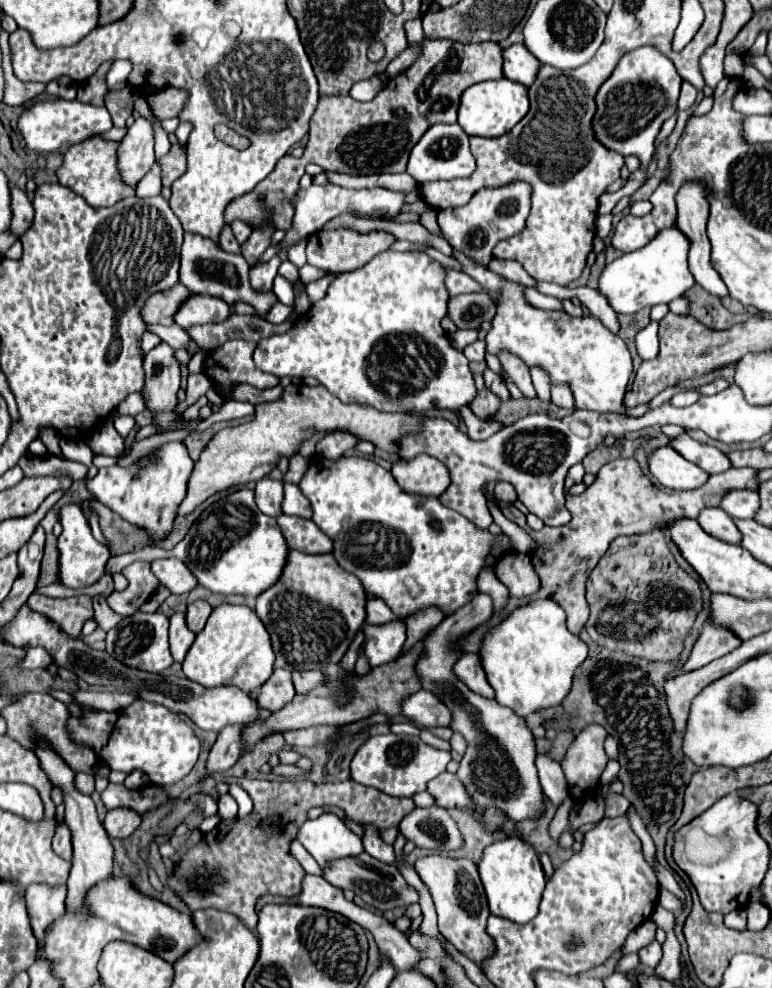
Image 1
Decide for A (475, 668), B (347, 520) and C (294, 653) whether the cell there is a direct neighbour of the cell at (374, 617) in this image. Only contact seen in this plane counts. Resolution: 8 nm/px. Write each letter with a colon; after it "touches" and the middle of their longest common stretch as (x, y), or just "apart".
A: apart
B: touches (386, 604)
C: touches (365, 610)

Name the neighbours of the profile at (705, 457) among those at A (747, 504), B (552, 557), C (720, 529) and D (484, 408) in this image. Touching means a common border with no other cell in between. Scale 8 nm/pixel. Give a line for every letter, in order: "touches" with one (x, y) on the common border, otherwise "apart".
A: apart
B: touches (721, 472)
C: apart
D: apart

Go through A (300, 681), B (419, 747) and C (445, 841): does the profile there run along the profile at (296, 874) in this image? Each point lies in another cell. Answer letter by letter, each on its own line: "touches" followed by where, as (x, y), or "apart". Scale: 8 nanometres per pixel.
A: apart
B: touches (379, 790)
C: touches (403, 816)

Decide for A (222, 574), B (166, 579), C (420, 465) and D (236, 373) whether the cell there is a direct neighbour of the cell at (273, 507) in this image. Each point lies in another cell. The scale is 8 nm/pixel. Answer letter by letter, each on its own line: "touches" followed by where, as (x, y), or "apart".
A: touches (259, 509)
B: apart
C: apart
D: apart

